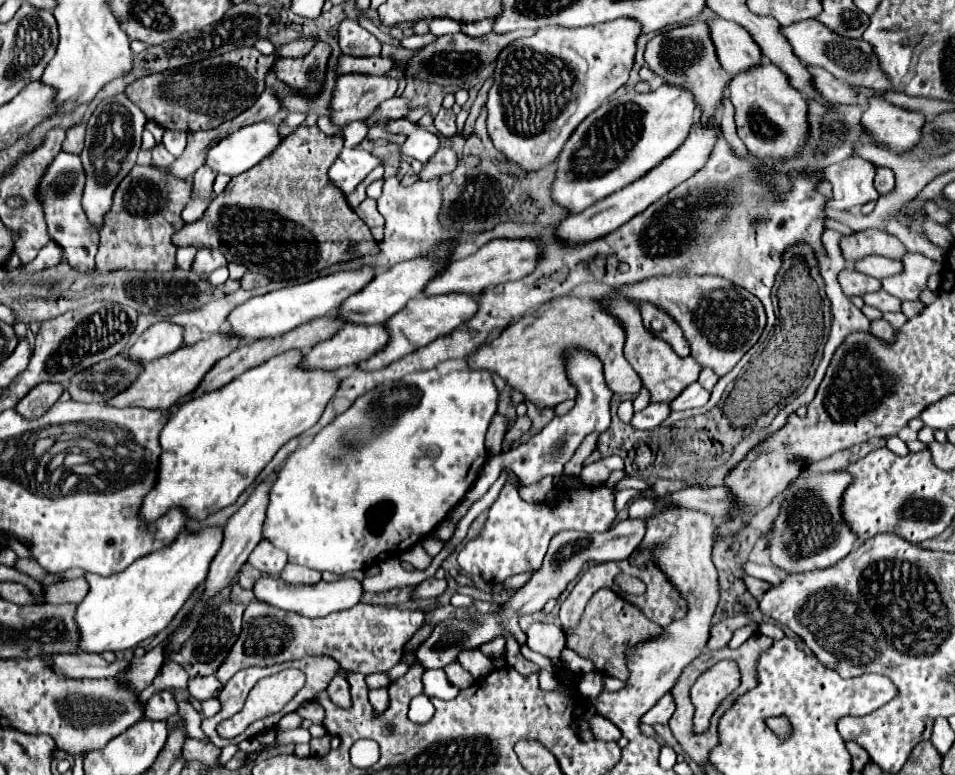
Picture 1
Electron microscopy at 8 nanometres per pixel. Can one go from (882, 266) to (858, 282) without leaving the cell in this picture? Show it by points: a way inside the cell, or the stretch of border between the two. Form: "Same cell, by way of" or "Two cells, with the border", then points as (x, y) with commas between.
Two cells, with the border (851, 266), (853, 268), (856, 268), (858, 271), (861, 271), (862, 273), (871, 276), (877, 276), (877, 278), (881, 280)

